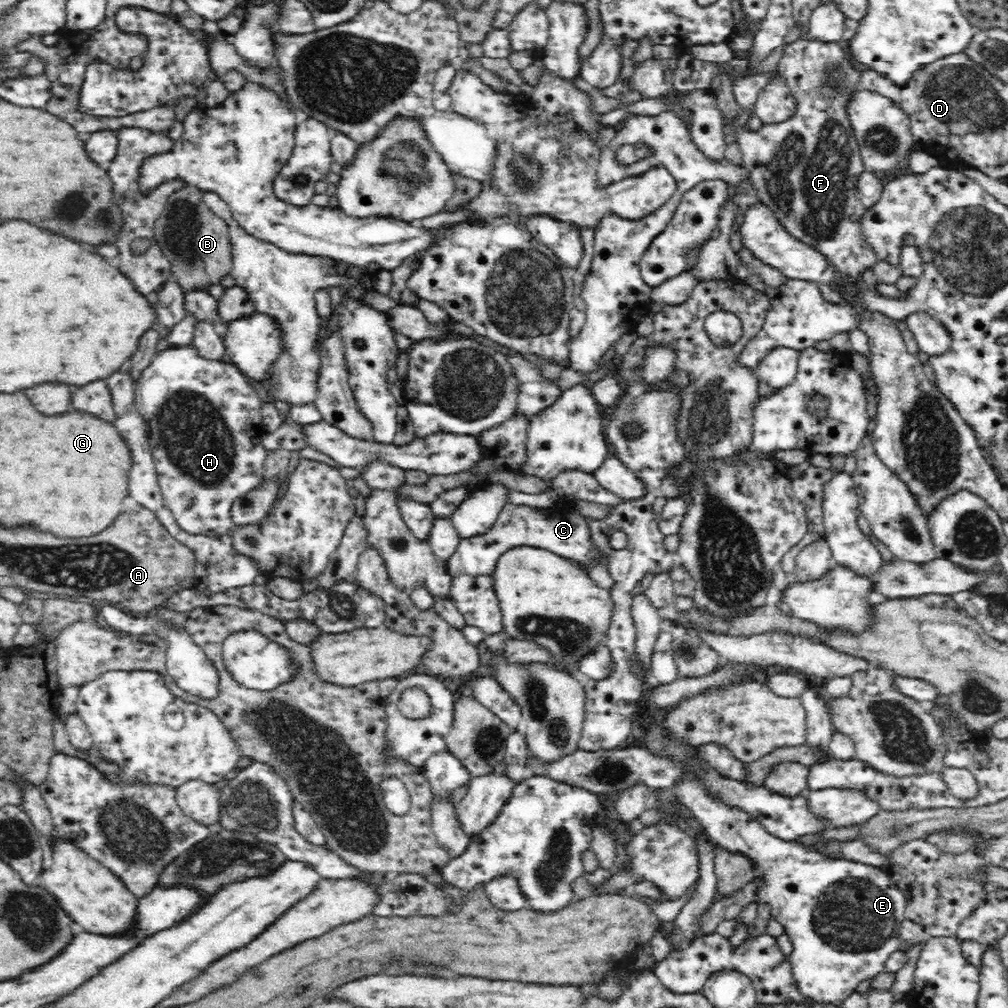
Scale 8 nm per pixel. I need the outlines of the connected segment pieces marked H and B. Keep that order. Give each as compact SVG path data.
M192 344L176 345L166 347L157 351L151 358L150 366L142 370L142 374L135 380L134 391L135 407L140 414L146 418L148 425L148 436L150 436L150 446L154 454L155 473L160 492L166 508L173 514L175 522L192 534L208 534L210 536L228 533L234 526L230 509L237 499L242 499L250 490L254 490L263 484L264 460L266 460L266 449L262 444L262 435L267 433L266 426L262 422L262 404L264 401L260 397L259 388L247 378L232 362L225 360L208 360L202 358Z
M184 186L180 190L171 194L165 209L160 218L155 222L155 232L157 242L169 259L173 280L185 291L189 290L207 290L207 285L220 283L223 277L230 274L232 268L231 260L231 241L229 226L225 220L222 220L210 207L204 202L203 192L195 186Z

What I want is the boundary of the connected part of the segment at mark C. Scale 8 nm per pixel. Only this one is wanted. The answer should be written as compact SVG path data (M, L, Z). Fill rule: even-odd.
M560 500L558 506L543 510L528 505L506 503L500 511L497 522L486 534L460 540L456 554L444 564L448 574L452 578L463 574L491 576L495 562L503 552L524 545L554 551L554 554L572 559L581 566L586 566L592 560L604 562L605 558L593 549L587 527L589 519L582 516L570 503Z

